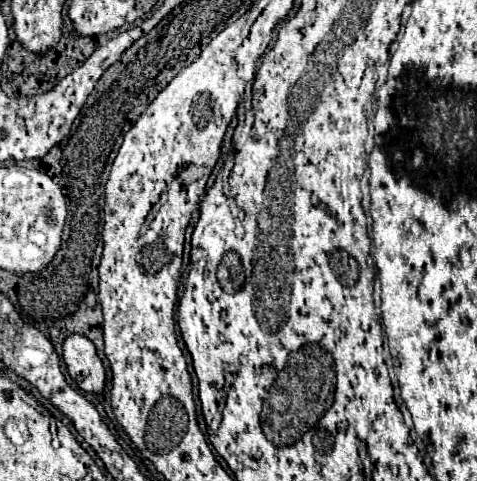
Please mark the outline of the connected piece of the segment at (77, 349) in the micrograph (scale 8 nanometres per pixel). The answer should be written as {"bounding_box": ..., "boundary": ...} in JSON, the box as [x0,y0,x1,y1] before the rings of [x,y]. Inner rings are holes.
{"bounding_box":[62,334,106,394],"boundary":[[[70,334],[62,348],[62,358],[78,388],[90,394],[100,394],[104,390],[106,372],[98,354],[94,354],[94,344],[86,336]]]}

